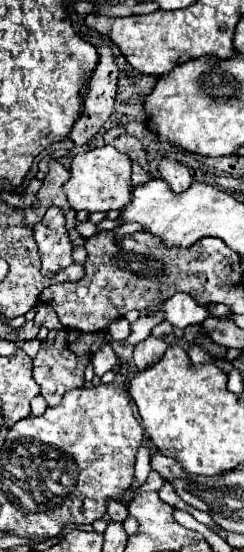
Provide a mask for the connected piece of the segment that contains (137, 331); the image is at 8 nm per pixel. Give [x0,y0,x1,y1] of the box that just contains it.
[124,310,166,344]

